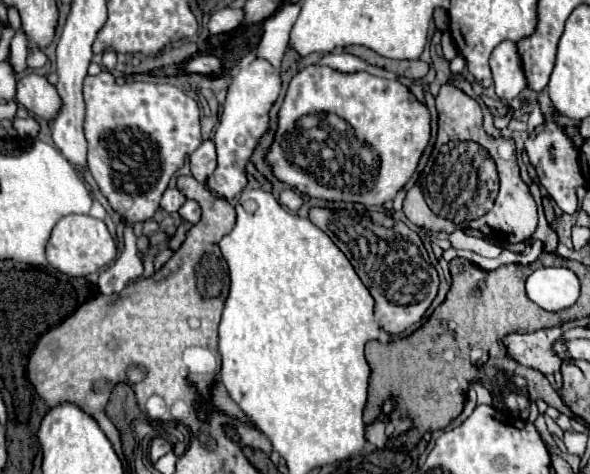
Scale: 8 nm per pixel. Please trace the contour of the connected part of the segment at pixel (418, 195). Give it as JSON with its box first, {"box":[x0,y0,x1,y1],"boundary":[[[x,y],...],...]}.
{"box":[404,185,454,233],"boundary":[[[414,185],[406,193],[404,213],[406,213],[406,217],[414,225],[418,225],[422,229],[428,229],[428,231],[444,231],[444,233],[452,233],[454,231],[454,223],[452,221],[446,221],[444,217],[438,217],[436,213],[432,213],[432,209],[426,205],[424,195],[422,195],[422,191],[420,191],[418,185]]]}

